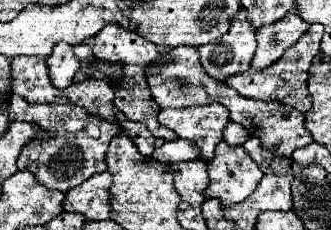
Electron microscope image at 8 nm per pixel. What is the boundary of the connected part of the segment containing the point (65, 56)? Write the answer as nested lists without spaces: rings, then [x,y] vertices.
[[[60,41],[52,53],[46,57],[48,73],[52,79],[52,85],[58,89],[66,89],[72,83],[74,73],[80,69],[80,61],[74,57],[72,47],[64,41]]]

